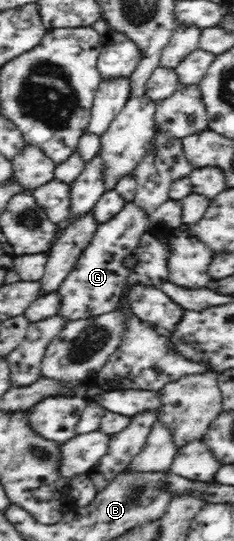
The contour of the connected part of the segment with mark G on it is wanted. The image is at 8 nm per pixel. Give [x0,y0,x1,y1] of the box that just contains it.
[57,201,150,321]

